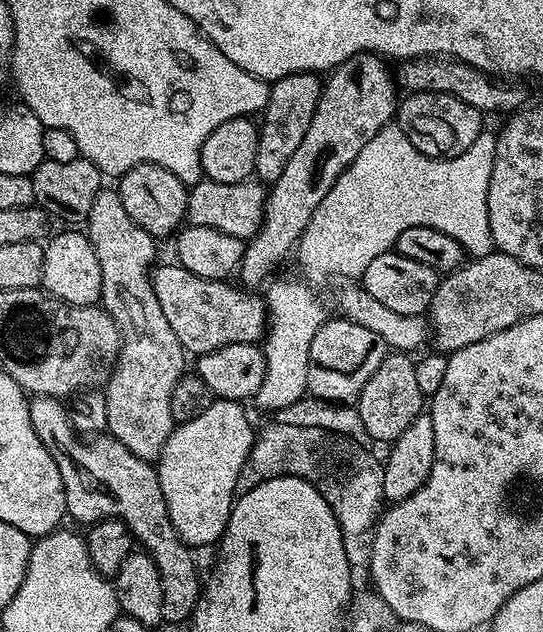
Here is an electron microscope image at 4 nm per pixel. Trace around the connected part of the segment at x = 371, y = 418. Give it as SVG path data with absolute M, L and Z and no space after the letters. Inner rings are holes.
M388 352L381 367L377 367L373 375L369 375L369 383L365 383L365 387L359 392L357 408L361 423L365 423L365 431L372 442L396 441L401 431L405 431L405 427L409 427L409 423L413 423L413 419L417 419L417 415L425 409L424 395L417 388L415 361L406 353Z

